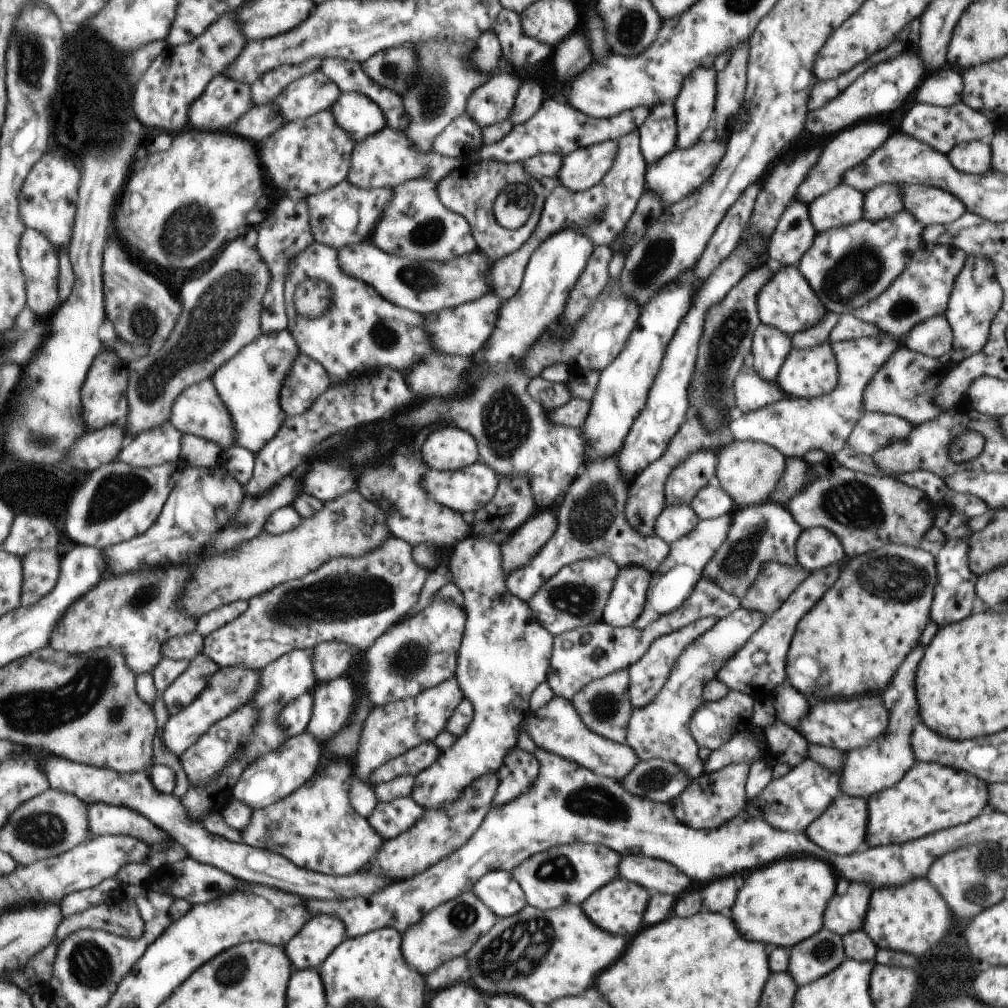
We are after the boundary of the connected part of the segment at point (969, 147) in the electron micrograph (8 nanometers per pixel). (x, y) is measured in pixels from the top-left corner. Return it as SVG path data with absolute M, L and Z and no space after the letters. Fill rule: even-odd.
M971 141L952 148L947 158L959 172L978 175L991 170L992 150L989 141Z

